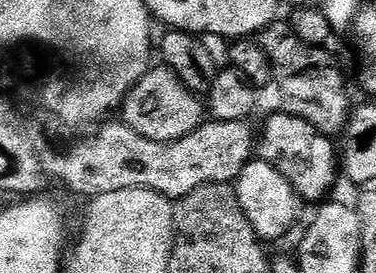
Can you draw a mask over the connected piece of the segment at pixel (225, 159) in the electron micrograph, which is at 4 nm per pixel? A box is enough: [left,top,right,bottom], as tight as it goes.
[85,121,254,201]

